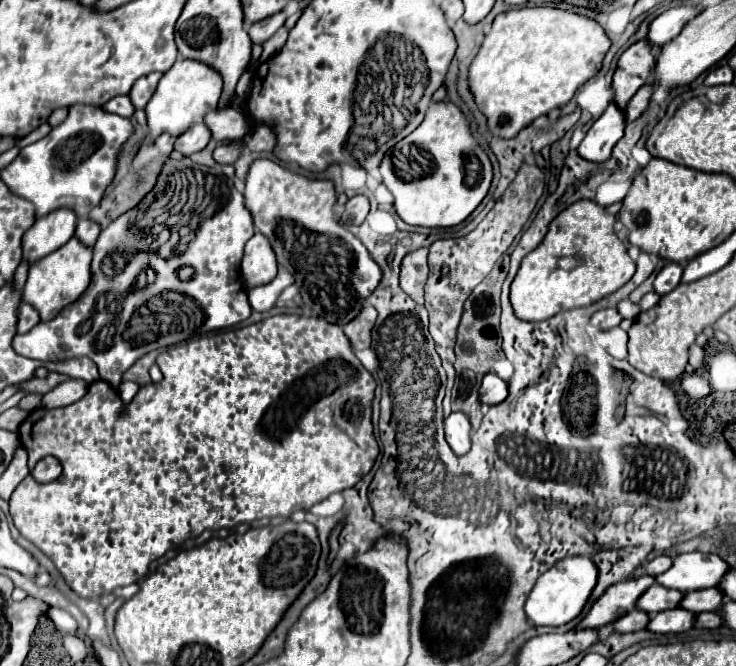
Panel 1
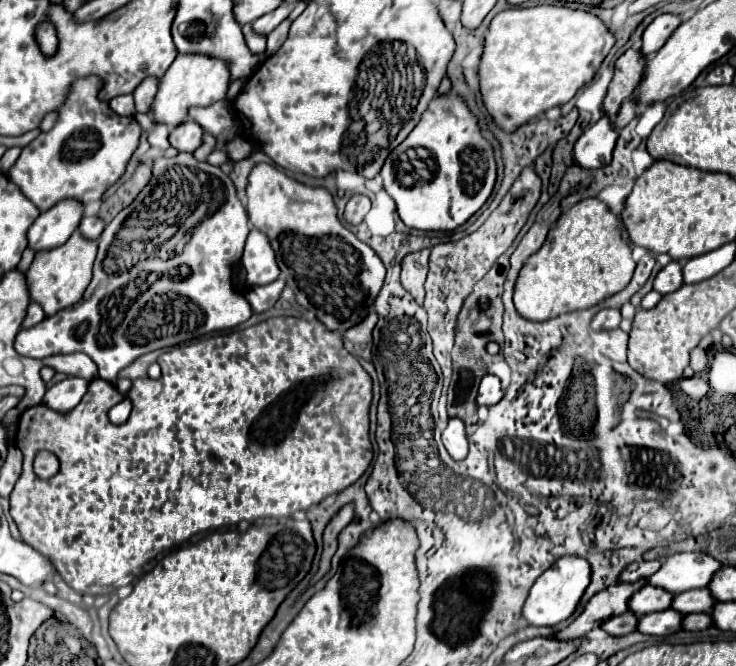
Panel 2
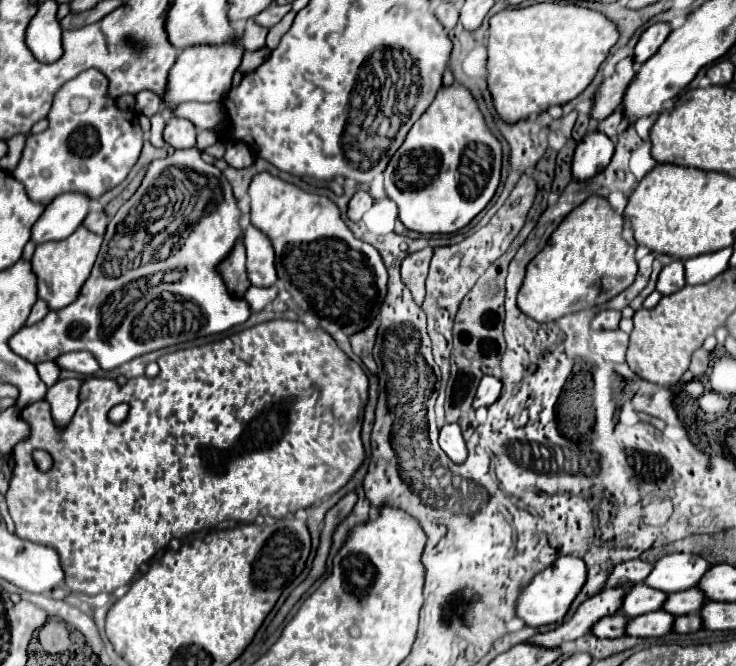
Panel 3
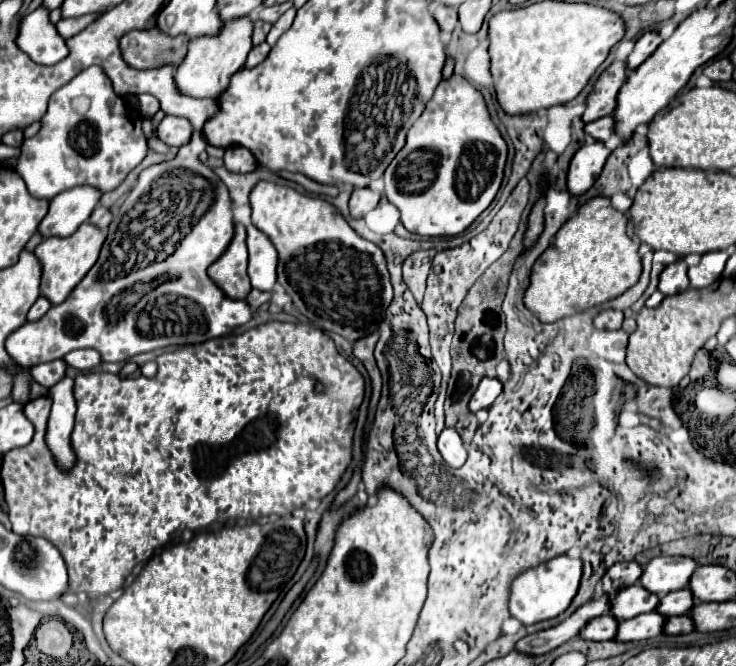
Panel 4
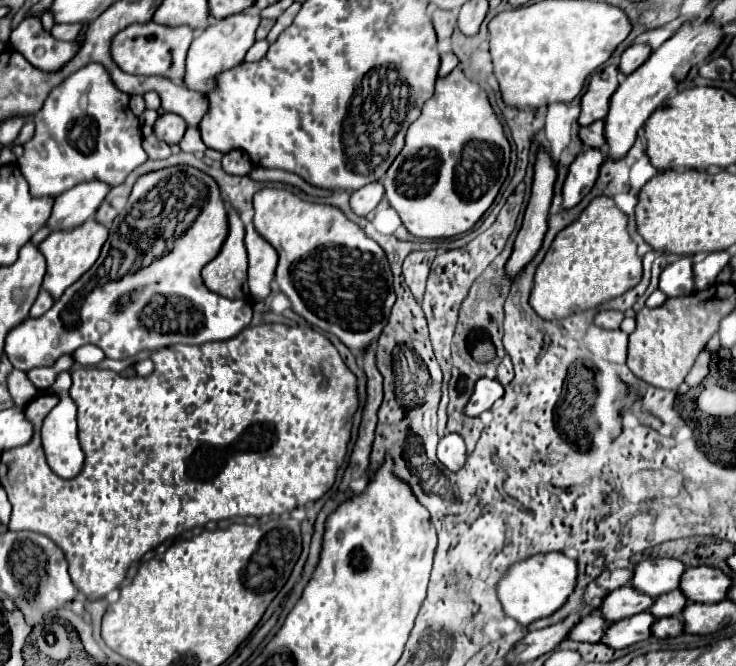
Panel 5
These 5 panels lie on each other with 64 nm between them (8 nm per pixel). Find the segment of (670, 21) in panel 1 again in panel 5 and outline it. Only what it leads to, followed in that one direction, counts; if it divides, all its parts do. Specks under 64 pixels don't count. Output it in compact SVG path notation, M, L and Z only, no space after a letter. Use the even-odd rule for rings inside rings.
M634 42L624 54L622 54L622 60L620 60L620 72L624 74L632 74L638 66L642 66L644 60L648 60L648 56L652 54L652 48L644 42Z

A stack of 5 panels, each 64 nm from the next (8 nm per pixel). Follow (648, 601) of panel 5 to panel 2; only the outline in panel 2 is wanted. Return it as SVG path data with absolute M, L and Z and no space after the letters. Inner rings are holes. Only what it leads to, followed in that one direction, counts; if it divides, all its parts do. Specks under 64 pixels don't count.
M646 584L642 586L634 596L632 600L628 602L630 610L634 614L650 614L650 612L660 612L660 610L668 610L672 606L672 598L674 594L668 592L668 590L658 590L656 586L652 584Z

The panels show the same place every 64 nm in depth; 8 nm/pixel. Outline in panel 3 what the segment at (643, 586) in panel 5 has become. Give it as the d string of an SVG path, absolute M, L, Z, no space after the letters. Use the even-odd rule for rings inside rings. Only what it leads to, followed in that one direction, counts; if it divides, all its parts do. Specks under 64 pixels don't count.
M668 554L654 564L654 570L644 582L650 588L672 594L696 588L708 570L710 562L698 554Z

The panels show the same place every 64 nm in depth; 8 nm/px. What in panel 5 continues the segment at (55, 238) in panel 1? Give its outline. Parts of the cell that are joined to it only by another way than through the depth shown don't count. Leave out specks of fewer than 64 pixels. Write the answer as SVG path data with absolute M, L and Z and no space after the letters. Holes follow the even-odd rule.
M82 182L80 186L66 190L64 194L56 196L46 226L52 232L74 230L76 226L84 224L88 218L94 216L108 192L110 186L104 186L102 182Z

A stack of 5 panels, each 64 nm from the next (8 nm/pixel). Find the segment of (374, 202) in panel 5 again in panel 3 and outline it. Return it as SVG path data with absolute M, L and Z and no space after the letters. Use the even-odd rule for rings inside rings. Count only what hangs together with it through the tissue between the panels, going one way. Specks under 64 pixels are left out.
M358 190L358 192L352 196L346 214L348 214L348 218L350 218L352 222L358 222L370 206L372 206L372 196L370 196L368 192L364 192L364 190Z

